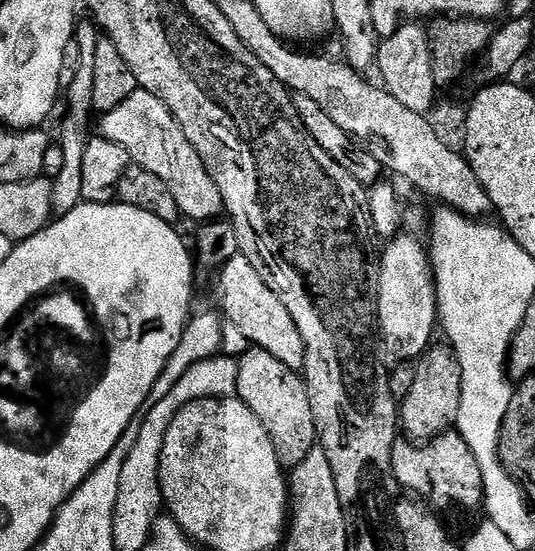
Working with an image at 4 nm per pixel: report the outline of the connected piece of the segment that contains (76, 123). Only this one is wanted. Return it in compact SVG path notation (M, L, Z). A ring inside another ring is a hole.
M84 17L77 22L74 41L78 45L80 60L78 61L78 74L74 81L66 88L66 99L68 95L68 116L60 127L60 139L58 145L62 149L64 164L62 173L51 180L52 184L52 209L57 216L65 215L75 209L82 202L82 169L86 157L86 147L90 138L88 126L92 123L94 116L94 69L96 68L96 50L98 41L102 38L95 22L91 18Z

